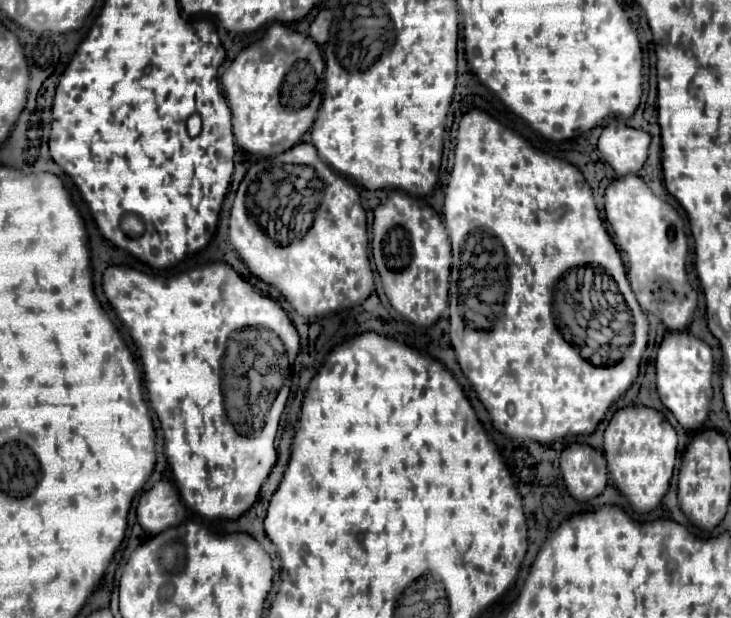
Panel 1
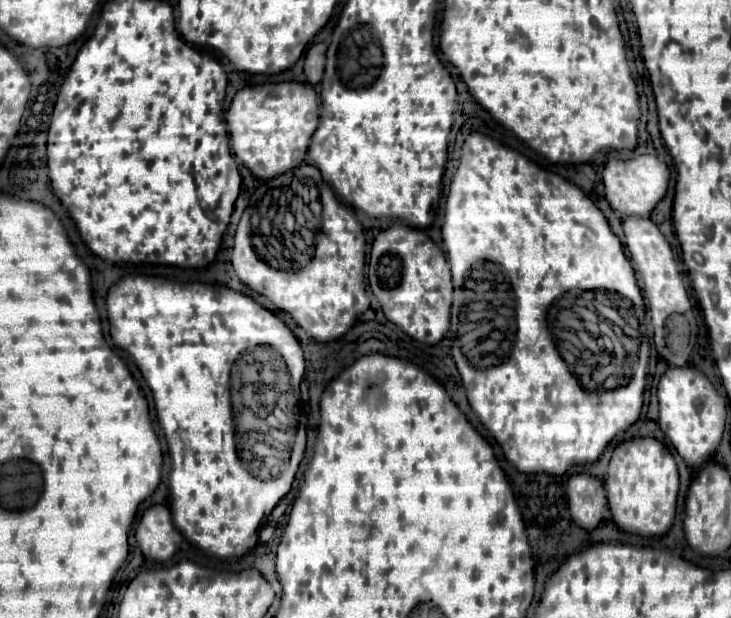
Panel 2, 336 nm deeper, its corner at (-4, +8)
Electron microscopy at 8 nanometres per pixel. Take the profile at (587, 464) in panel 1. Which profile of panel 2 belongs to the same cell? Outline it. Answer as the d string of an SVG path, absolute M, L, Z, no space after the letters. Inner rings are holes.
M574 474L568 480L568 508L576 526L594 530L606 510L606 490L602 480L588 474Z

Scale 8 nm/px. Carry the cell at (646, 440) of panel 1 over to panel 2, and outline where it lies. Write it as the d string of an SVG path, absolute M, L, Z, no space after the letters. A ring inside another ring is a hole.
M654 438L622 442L612 454L604 486L612 520L622 532L638 534L642 538L664 536L670 532L676 514L680 480L676 462L664 444Z

